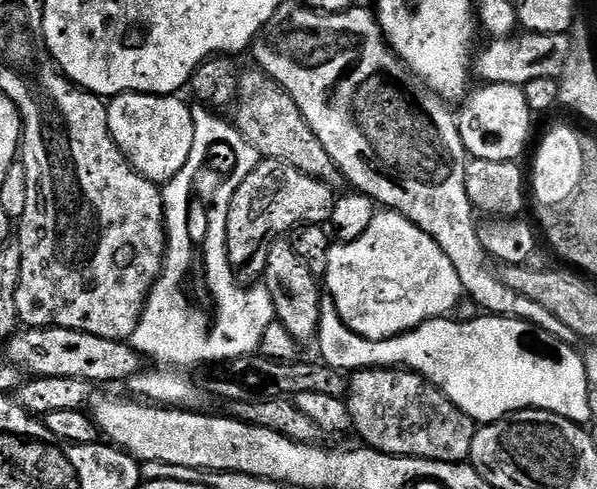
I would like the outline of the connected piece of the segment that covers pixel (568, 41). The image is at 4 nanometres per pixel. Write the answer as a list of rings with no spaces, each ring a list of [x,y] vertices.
[[[521,32],[518,33],[516,36],[511,38],[495,38],[492,39],[488,43],[490,46],[482,45],[480,47],[479,53],[476,55],[475,58],[475,74],[477,77],[477,74],[482,79],[480,80],[482,83],[494,86],[495,84],[507,84],[508,86],[520,86],[525,87],[528,82],[531,80],[539,80],[540,78],[555,78],[560,79],[561,75],[565,73],[568,65],[569,65],[569,53],[573,51],[573,40],[572,37],[570,37],[569,34],[531,34],[528,32]]]

